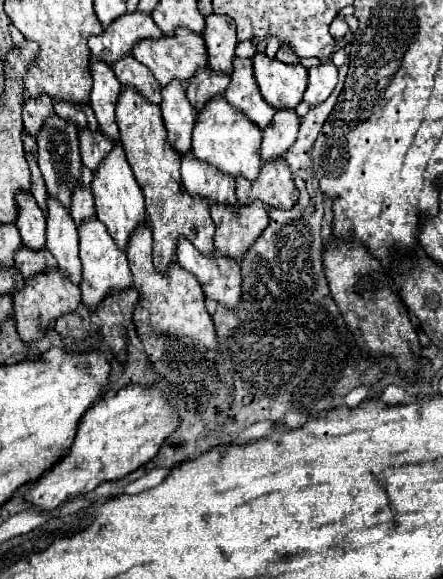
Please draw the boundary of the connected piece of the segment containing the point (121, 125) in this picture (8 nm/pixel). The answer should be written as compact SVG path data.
M124 86L118 104L116 104L116 124L120 130L120 144L126 152L128 164L134 172L138 186L146 198L146 220L152 226L154 238L154 266L166 274L170 262L176 256L176 240L178 236L186 236L202 254L214 252L214 224L210 218L210 200L204 196L194 196L186 188L182 188L180 180L180 152L170 146L164 120L160 114L160 106L144 100L144 96L136 94L134 88Z

